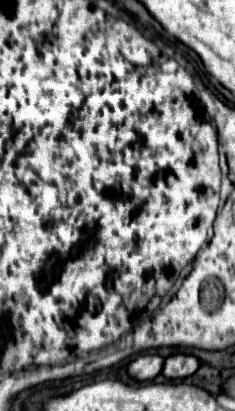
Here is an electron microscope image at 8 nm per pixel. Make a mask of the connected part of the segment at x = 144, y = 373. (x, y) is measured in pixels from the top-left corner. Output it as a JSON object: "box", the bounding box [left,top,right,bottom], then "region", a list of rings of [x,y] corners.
{"box":[127,354,165,380],"region":[[[141,354],[133,362],[129,362],[127,372],[135,380],[153,380],[157,374],[161,374],[163,362],[165,358],[161,358],[159,354]]]}

